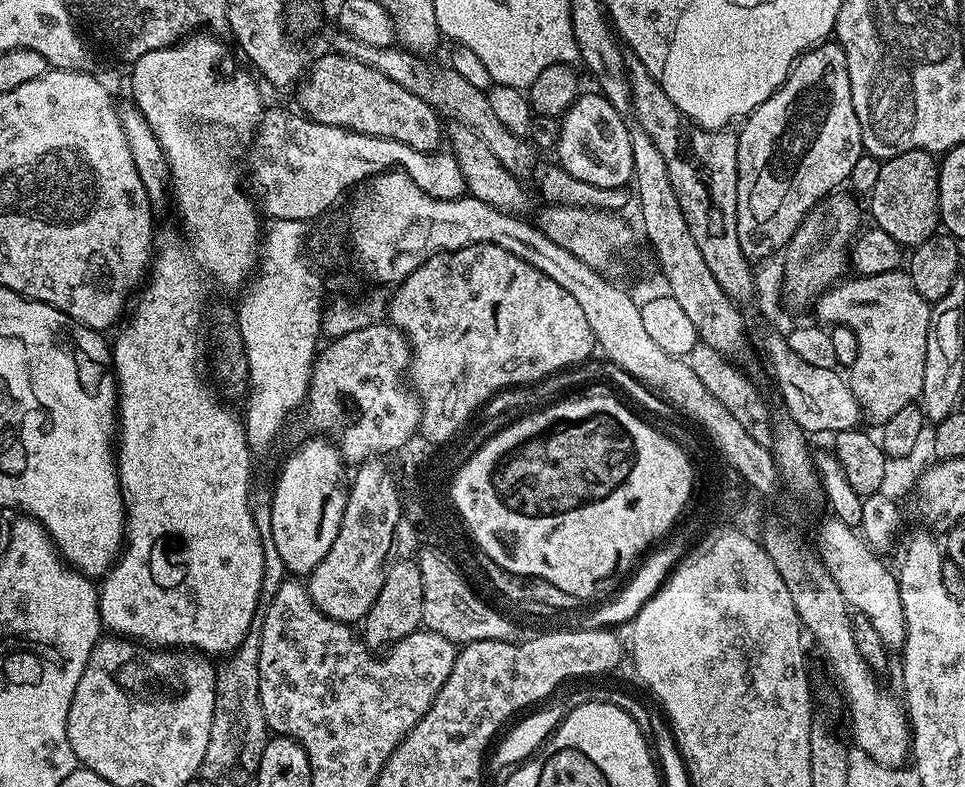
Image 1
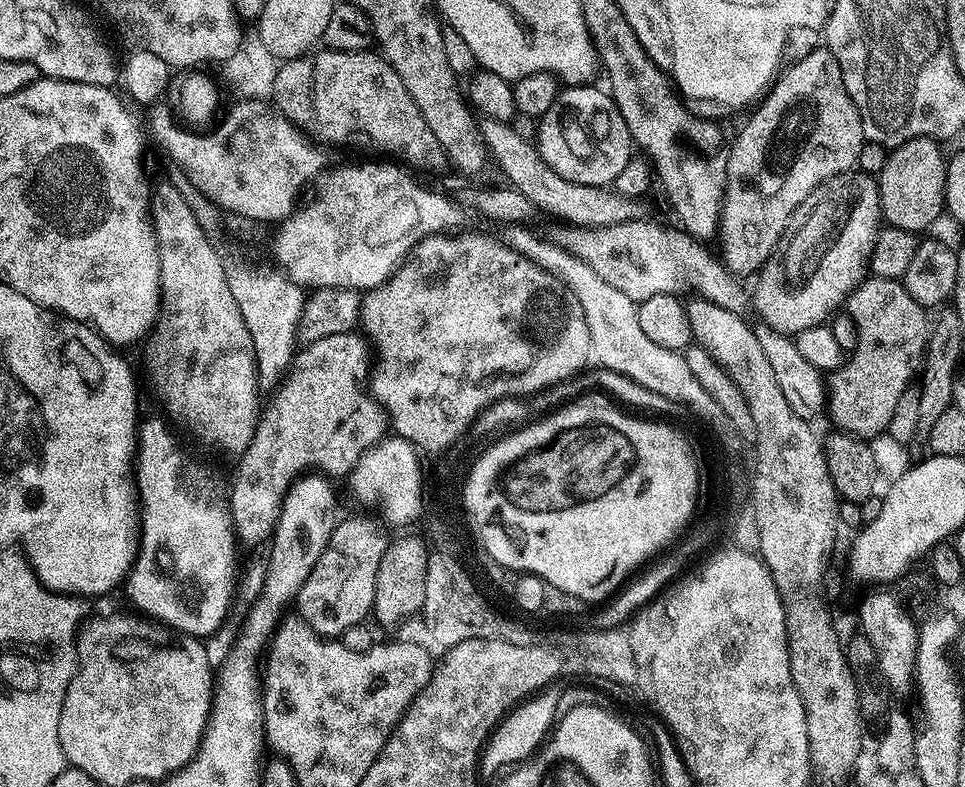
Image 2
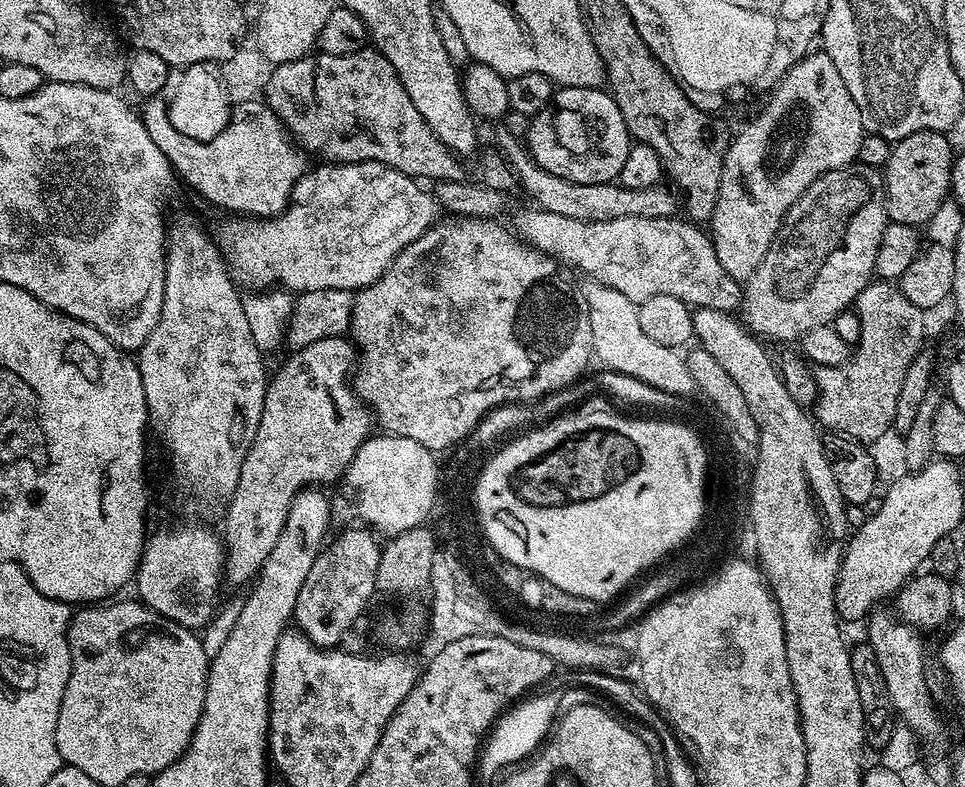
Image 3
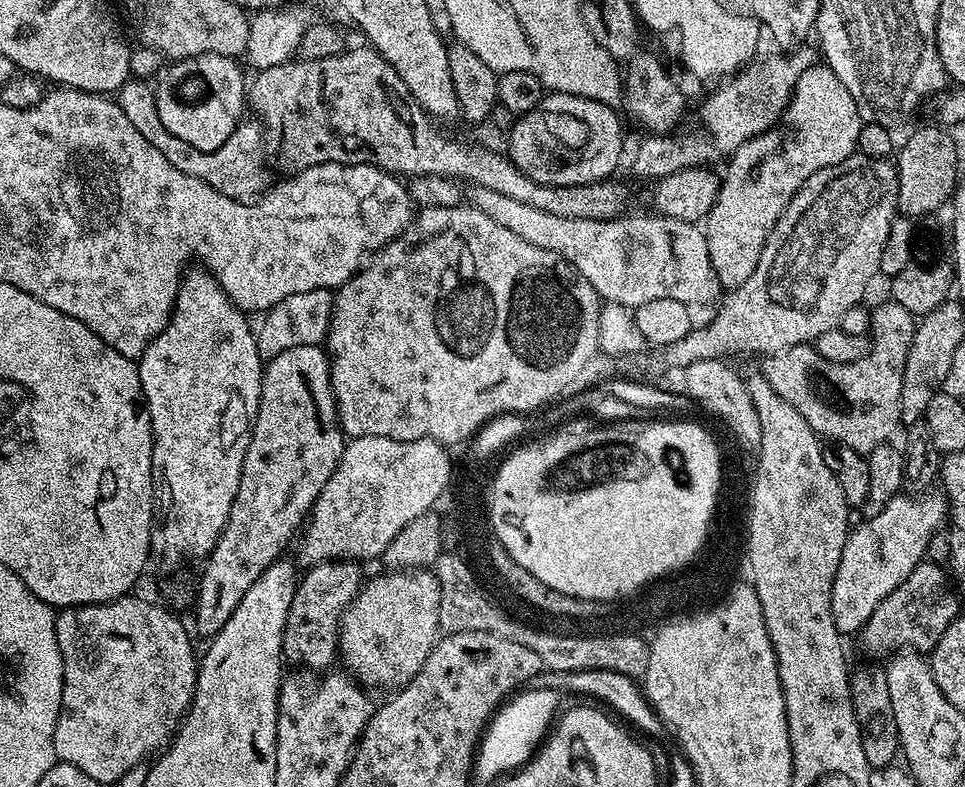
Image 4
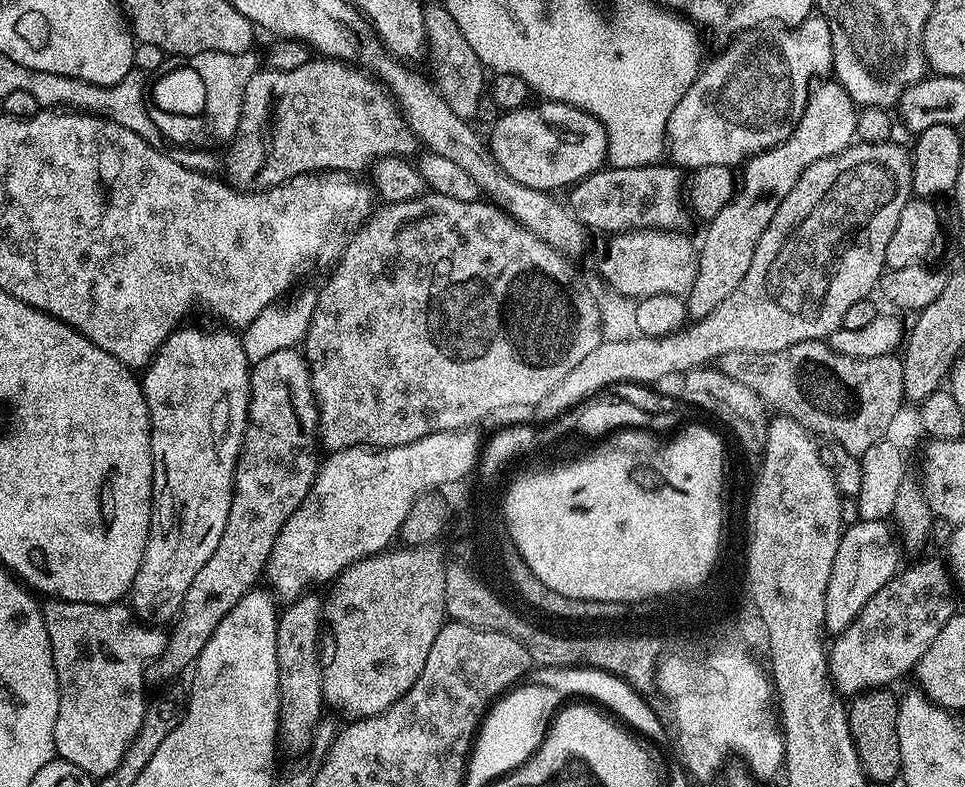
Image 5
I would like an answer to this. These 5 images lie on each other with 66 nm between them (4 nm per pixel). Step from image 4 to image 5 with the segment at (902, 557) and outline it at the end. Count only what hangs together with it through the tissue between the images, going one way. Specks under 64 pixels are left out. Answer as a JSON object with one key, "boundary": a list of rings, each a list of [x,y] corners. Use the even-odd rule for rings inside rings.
{"boundary":[[[859,519],[841,531],[838,554],[834,554],[834,566],[830,566],[830,586],[826,586],[826,628],[829,633],[845,632],[850,622],[858,618],[862,606],[866,606],[866,602],[892,580],[901,567],[900,552],[902,548],[893,529],[883,520]]]}

